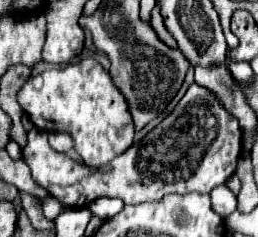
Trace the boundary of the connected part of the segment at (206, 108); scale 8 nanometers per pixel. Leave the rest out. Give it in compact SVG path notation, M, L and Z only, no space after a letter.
M194 83L160 125L156 125L144 139L132 143L130 149L106 167L92 169L54 151L48 145L46 133L40 129L28 133L28 145L22 151L22 157L32 169L32 177L38 185L48 189L62 205L80 207L98 197L118 197L126 205L138 205L144 201L160 201L164 195L172 193L210 193L234 175L240 151L242 129L236 117L224 109L212 91Z

